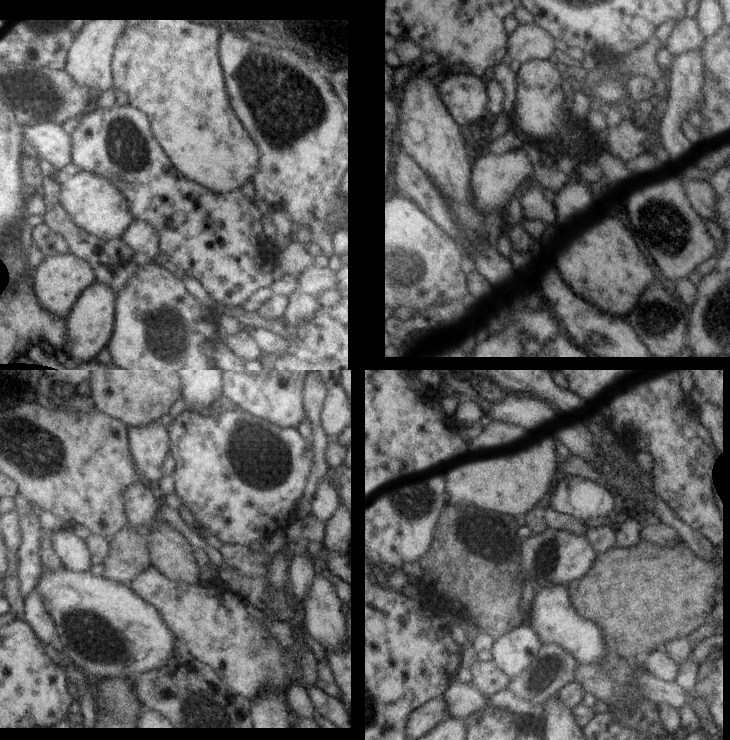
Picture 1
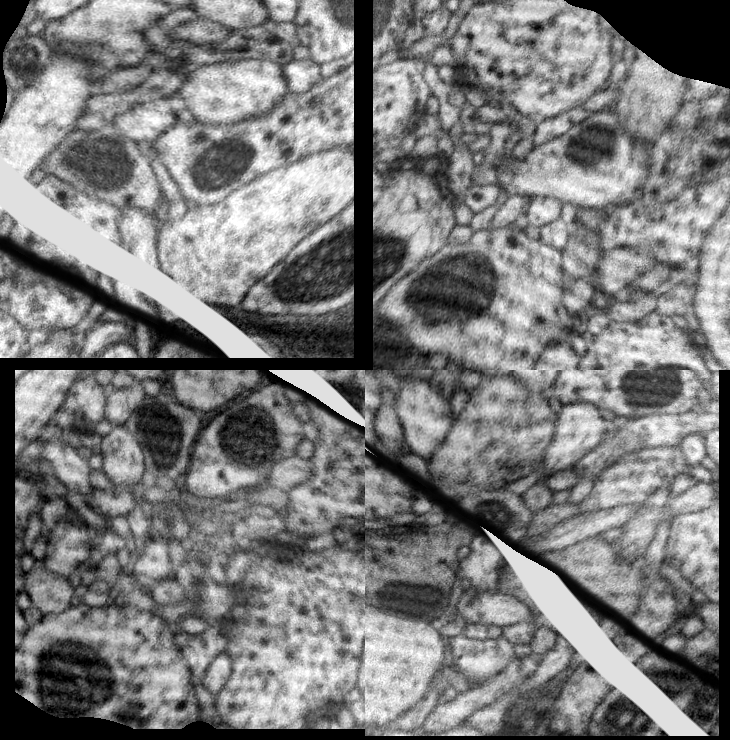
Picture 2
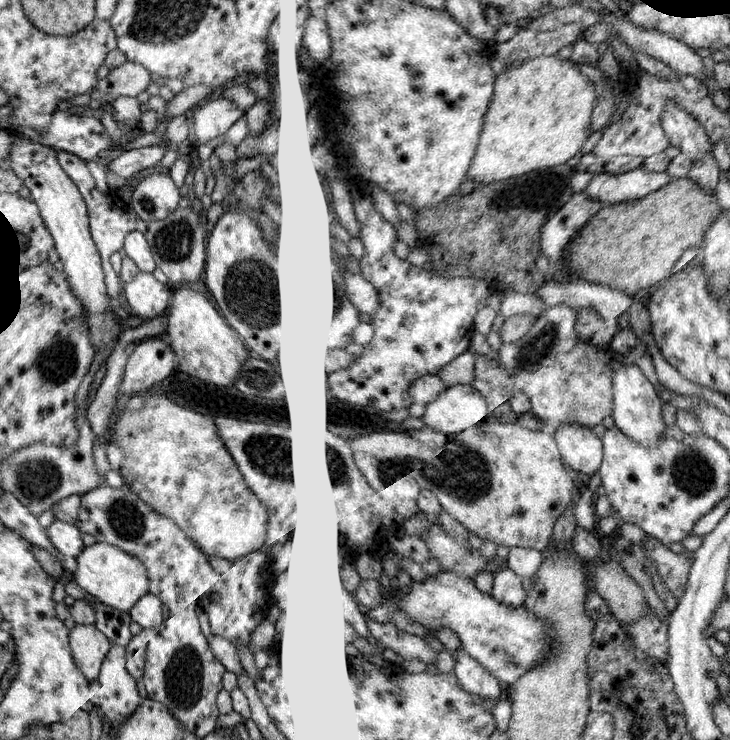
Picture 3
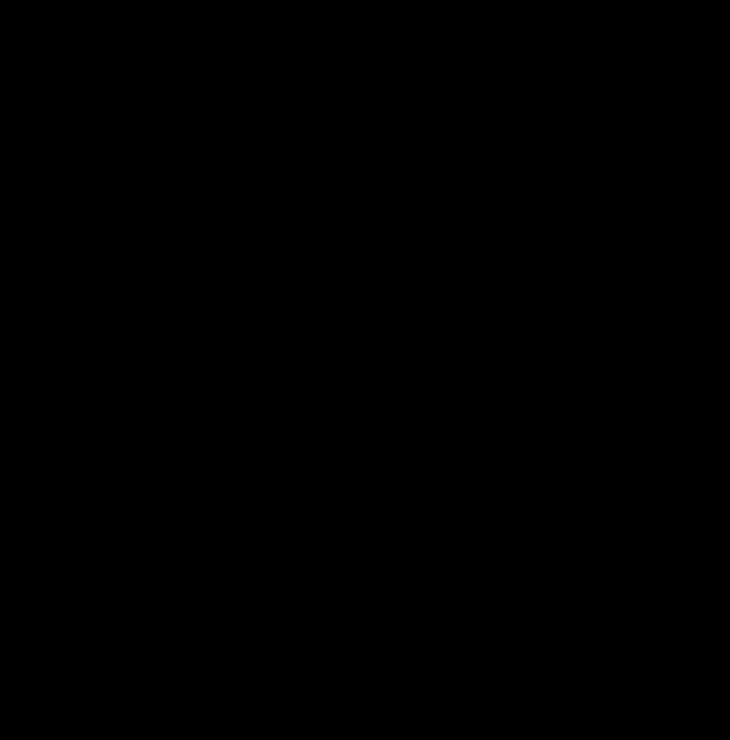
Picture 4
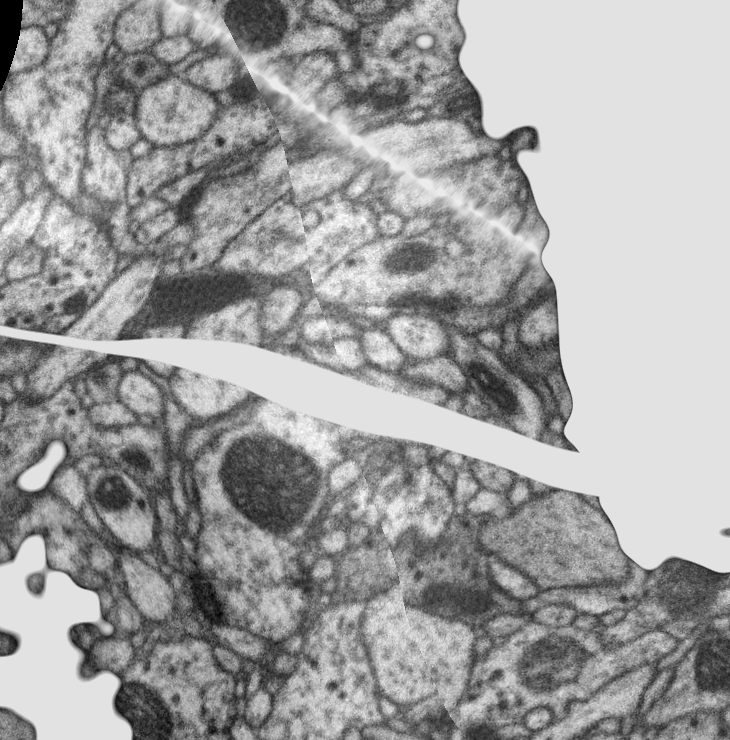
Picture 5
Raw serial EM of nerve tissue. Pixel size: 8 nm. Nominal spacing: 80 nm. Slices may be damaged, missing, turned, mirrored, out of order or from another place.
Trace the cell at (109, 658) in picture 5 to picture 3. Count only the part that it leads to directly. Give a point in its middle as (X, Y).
(131, 80)

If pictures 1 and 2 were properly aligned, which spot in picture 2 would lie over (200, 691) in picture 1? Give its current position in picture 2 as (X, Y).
(712, 141)

